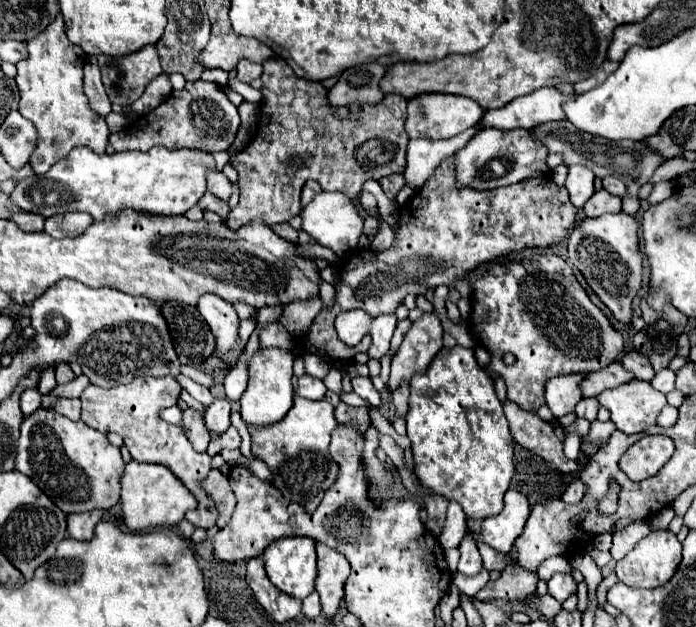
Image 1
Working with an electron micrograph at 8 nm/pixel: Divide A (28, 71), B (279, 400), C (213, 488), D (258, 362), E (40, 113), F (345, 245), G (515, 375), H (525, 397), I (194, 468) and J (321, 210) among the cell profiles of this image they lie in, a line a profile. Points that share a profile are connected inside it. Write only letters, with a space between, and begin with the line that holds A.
A E
B D
C
F J
G H
I

